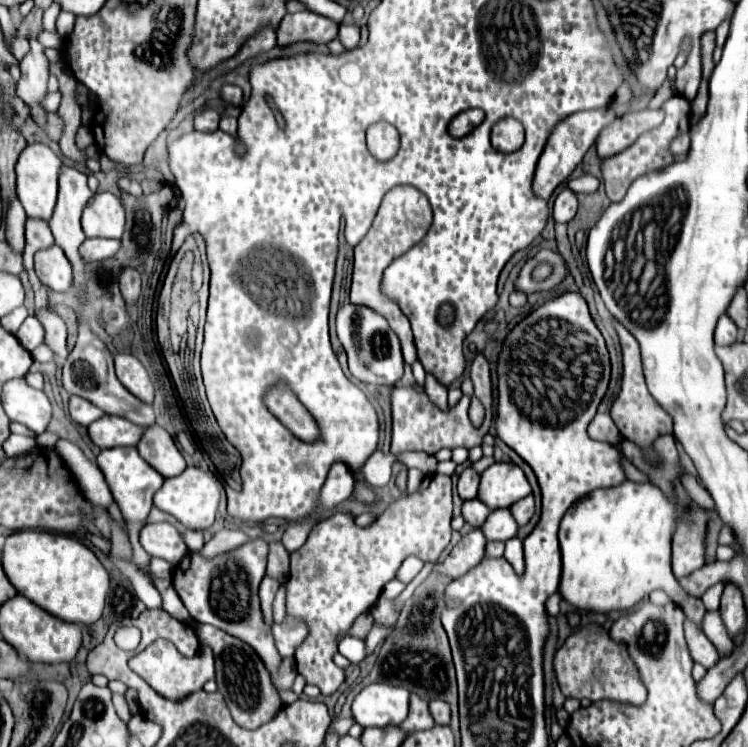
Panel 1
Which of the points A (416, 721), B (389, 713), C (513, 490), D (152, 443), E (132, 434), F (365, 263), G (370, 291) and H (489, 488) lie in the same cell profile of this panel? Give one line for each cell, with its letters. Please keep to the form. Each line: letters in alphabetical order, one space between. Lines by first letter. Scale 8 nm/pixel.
A
B
C H
D
E
F G

